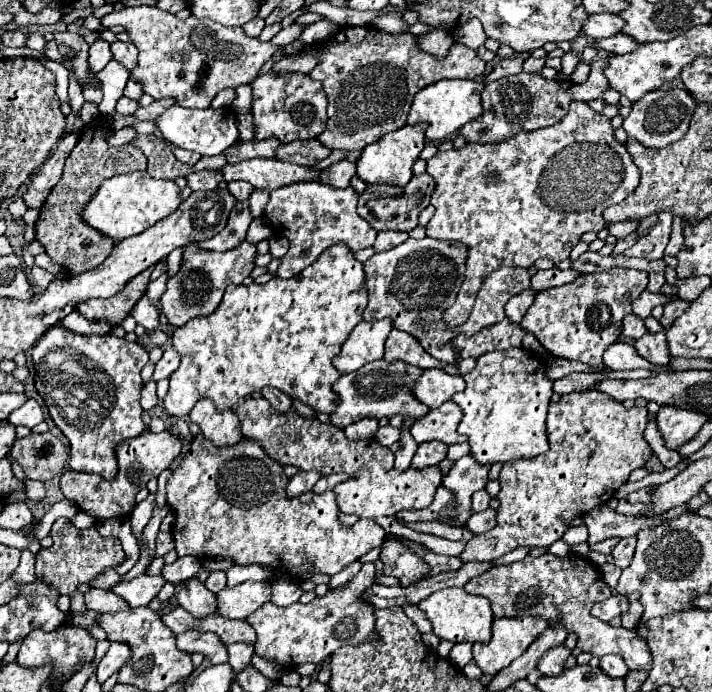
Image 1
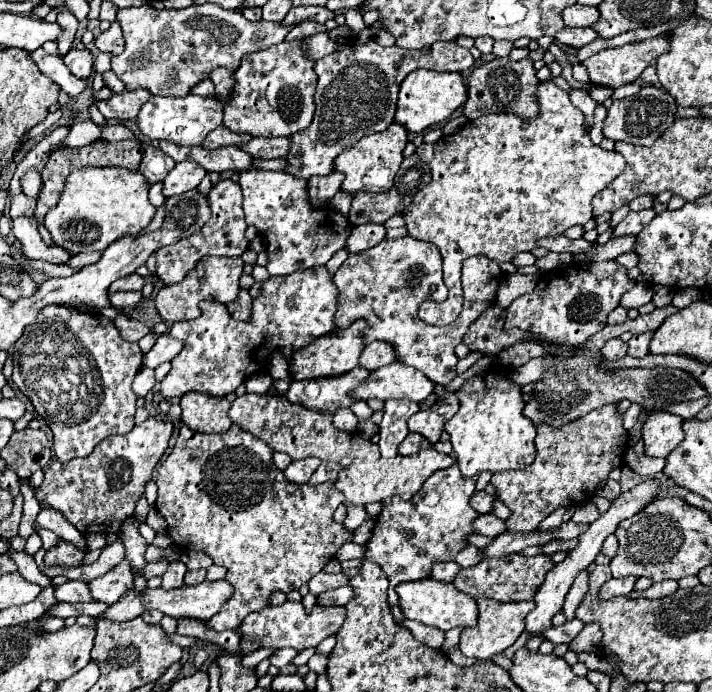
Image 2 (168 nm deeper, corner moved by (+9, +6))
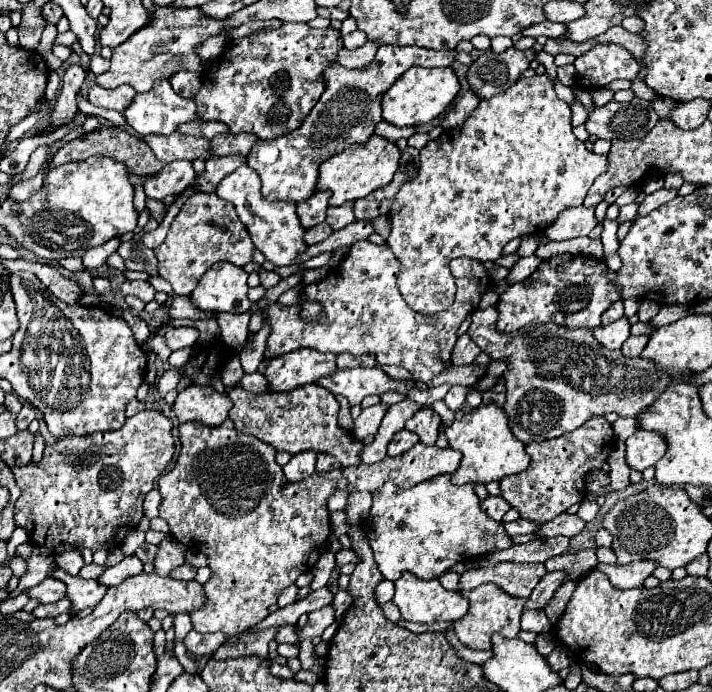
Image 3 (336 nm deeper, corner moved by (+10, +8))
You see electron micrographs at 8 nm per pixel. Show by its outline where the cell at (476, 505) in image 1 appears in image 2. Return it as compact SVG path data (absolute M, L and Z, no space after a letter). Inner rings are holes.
M475 492L471 496L471 508L475 508L479 514L491 512L491 504L493 504L493 496L489 496L487 492Z

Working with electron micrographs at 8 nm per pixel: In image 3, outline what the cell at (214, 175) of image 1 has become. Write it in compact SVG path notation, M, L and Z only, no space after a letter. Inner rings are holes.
M178 160L178 162L166 164L158 174L150 176L144 182L144 192L148 198L164 200L166 196L176 196L184 192L192 180L194 180L192 162Z

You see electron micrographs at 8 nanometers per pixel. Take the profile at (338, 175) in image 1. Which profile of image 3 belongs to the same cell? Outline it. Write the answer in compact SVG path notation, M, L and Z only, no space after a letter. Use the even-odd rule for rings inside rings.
M314 192L306 202L296 204L296 214L302 222L302 228L310 230L312 226L320 224L326 220L326 210L328 210L328 192Z

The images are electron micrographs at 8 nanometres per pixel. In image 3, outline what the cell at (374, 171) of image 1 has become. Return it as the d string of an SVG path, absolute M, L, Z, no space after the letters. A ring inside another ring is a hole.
M372 136L364 146L350 146L348 150L336 154L334 158L322 162L320 174L318 174L318 186L316 190L330 190L330 206L342 206L344 202L354 202L358 198L368 196L376 188L386 186L394 172L398 170L398 160L400 160L400 150L396 148L394 142L386 138Z

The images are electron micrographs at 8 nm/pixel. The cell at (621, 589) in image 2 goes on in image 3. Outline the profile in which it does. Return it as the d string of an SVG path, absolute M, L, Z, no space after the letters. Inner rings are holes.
M630 562L626 566L610 566L610 564L598 564L602 572L610 578L610 582L616 588L628 590L628 588L638 588L642 586L644 578L648 578L656 568L658 562Z

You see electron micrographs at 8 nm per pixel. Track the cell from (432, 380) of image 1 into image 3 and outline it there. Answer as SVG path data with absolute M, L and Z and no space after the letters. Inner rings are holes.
M336 368L334 374L318 378L318 386L330 390L332 394L342 394L352 406L356 406L370 394L384 394L388 390L406 394L414 386L414 382L392 380L380 368L350 368L350 370Z

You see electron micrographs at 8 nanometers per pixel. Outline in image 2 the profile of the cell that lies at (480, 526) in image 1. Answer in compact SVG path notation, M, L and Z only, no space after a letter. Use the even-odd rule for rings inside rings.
M479 514L477 520L473 522L473 530L477 534L483 534L483 536L489 536L489 538L495 538L499 534L503 534L503 520L499 520L497 516L493 514Z

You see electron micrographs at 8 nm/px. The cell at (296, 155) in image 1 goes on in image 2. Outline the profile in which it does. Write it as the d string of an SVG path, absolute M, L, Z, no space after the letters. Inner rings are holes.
M251 138L241 148L257 158L285 158L289 144L289 138Z

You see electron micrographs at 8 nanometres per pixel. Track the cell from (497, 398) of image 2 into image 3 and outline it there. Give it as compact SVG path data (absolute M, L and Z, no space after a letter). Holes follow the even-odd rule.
M496 404L480 406L474 412L454 420L454 424L446 428L446 438L450 442L450 448L462 452L460 468L452 474L452 482L458 486L500 482L504 476L524 472L530 464L530 456L526 454L524 444L510 434L508 416Z

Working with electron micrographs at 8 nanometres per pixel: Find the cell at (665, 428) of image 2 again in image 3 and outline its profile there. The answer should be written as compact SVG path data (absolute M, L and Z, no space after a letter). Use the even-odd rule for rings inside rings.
M636 430L626 440L626 464L630 470L646 470L654 466L666 452L666 440L660 434Z

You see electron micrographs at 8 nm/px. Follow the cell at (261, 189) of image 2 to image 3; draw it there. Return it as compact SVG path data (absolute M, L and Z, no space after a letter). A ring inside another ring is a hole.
M242 164L238 170L234 170L232 174L228 174L226 178L222 178L222 182L216 188L218 198L228 200L234 204L240 222L244 224L246 232L250 232L250 226L246 226L246 218L250 218L252 214L252 242L254 246L264 254L266 260L278 264L278 266L288 266L294 264L296 256L300 256L306 250L304 244L304 228L298 222L296 216L296 204L294 202L266 202L260 194L260 176L250 170L250 166Z

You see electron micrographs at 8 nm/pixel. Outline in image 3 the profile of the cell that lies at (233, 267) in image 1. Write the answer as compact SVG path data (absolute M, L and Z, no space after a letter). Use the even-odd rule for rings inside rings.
M216 262L198 282L192 292L192 304L208 312L248 312L252 302L248 300L248 274L230 264Z

